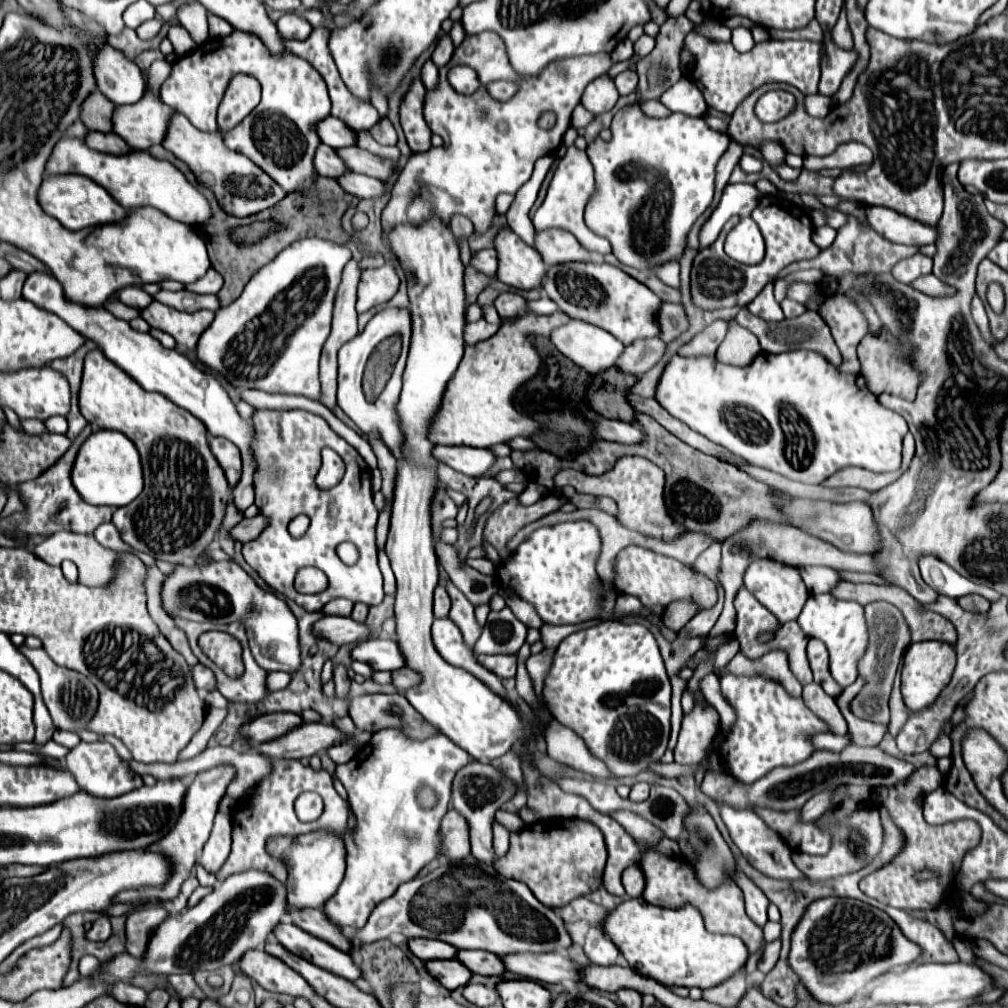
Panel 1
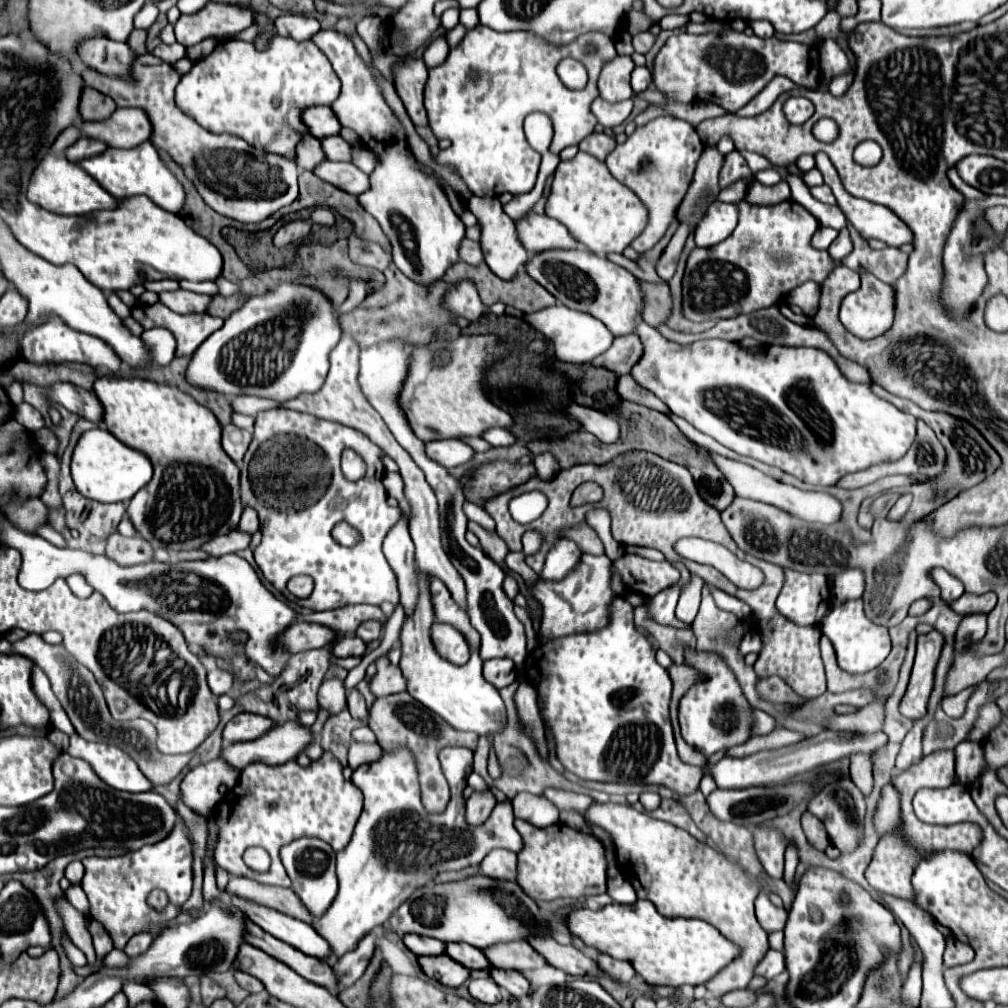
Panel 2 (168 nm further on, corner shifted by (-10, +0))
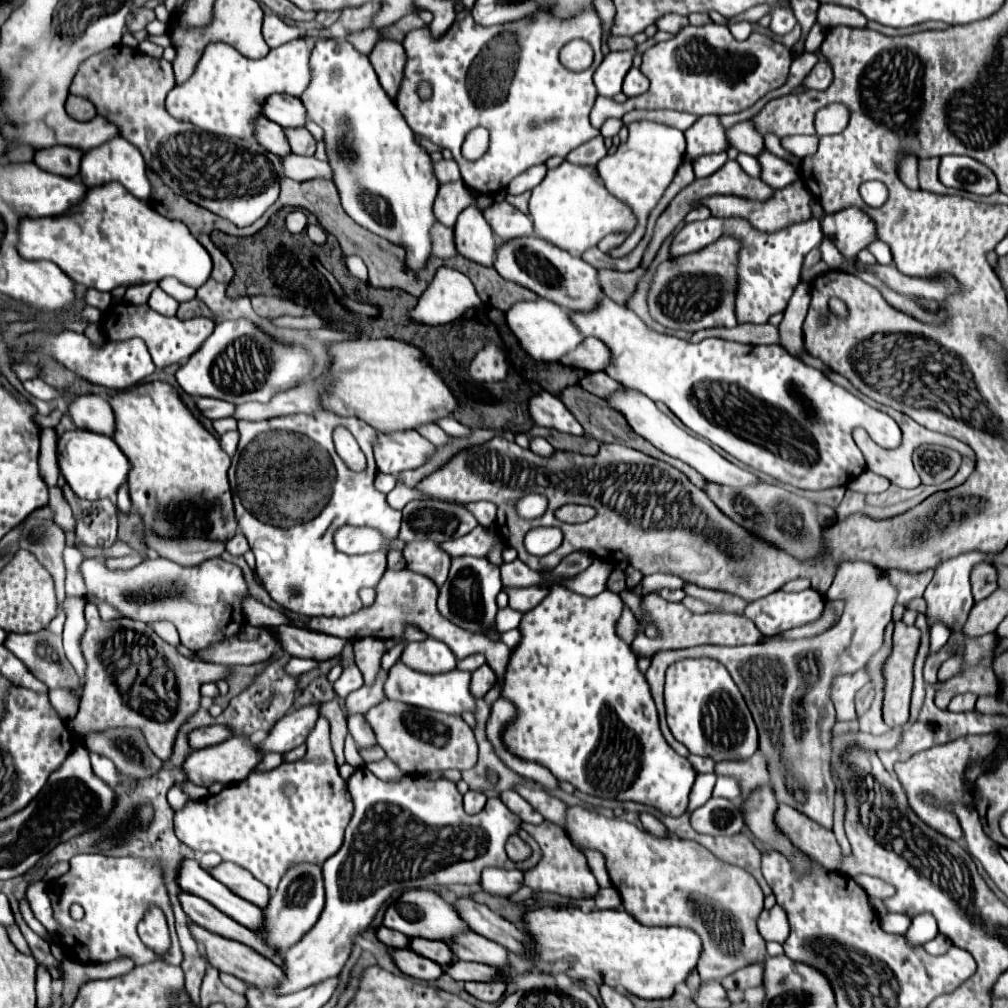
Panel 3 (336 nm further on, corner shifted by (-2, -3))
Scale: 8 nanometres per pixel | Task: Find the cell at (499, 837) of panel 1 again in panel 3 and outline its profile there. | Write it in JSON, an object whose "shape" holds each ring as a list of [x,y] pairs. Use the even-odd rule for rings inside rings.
{"shape":[[[359,767],[347,781],[349,793],[355,803],[353,817],[345,831],[343,847],[331,855],[323,863],[323,879],[325,879],[325,909],[319,917],[319,921],[285,951],[287,959],[287,971],[285,981],[279,985],[277,995],[295,993],[303,987],[311,987],[323,979],[335,977],[341,973],[345,961],[349,959],[353,937],[367,931],[367,927],[373,923],[377,911],[381,905],[399,889],[415,889],[415,887],[431,887],[431,885],[451,885],[451,883],[479,883],[479,875],[483,867],[495,865],[495,867],[515,867],[515,869],[529,869],[539,861],[539,845],[521,831],[519,817],[511,813],[500,797],[487,800],[484,809],[477,815],[467,815],[463,811],[463,799],[457,791],[457,785],[449,779],[425,779],[425,777],[411,777],[405,775],[395,781],[381,781],[365,767]],[[511,833],[519,833],[521,839],[531,847],[531,857],[525,861],[511,861],[505,853],[505,843]]]}

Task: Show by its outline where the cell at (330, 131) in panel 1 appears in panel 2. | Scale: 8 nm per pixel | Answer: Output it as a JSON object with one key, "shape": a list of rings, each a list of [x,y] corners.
{"shape":[[[313,106],[303,110],[303,124],[307,124],[307,130],[315,138],[323,136],[333,136],[339,134],[341,124],[335,118],[333,110],[329,106]]]}

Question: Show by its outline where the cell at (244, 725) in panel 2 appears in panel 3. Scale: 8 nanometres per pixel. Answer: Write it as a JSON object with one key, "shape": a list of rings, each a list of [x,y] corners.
{"shape":[[[209,725],[209,727],[195,729],[189,735],[189,745],[191,745],[191,749],[203,749],[203,747],[211,747],[211,745],[223,743],[231,735],[233,735],[233,731],[227,725]]]}

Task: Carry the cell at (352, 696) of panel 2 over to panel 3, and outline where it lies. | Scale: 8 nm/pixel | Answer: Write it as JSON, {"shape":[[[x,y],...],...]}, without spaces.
{"shape":[[[351,715],[347,721],[349,721],[349,733],[353,735],[353,739],[359,747],[375,745],[375,735],[371,733],[371,727],[363,715]]]}

